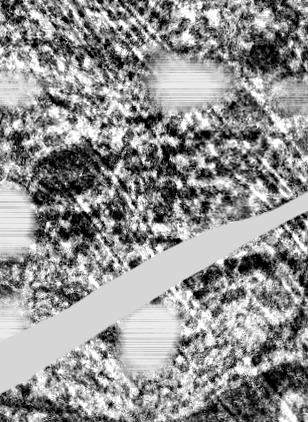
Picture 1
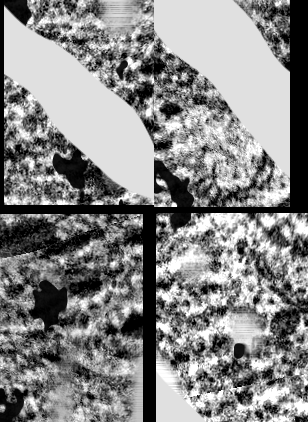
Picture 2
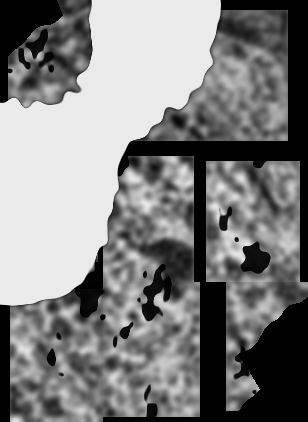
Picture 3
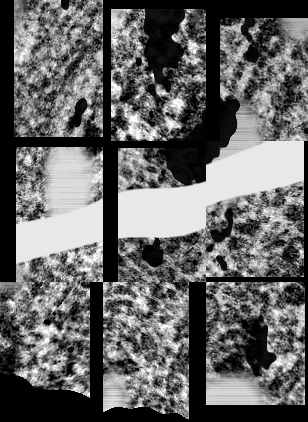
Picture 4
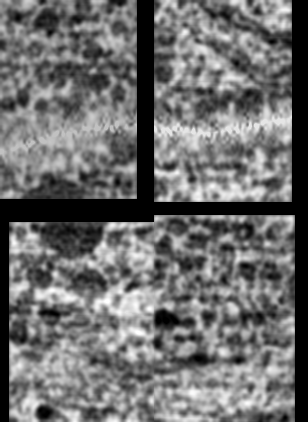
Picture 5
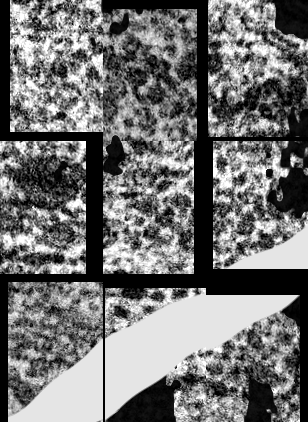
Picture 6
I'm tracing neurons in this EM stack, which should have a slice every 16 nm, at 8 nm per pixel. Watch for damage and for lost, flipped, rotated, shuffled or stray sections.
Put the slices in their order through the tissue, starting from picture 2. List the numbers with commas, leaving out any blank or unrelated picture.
2, 3, 5, 6, 4, 1

